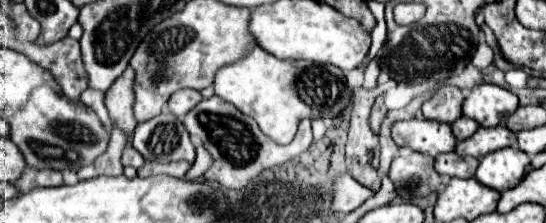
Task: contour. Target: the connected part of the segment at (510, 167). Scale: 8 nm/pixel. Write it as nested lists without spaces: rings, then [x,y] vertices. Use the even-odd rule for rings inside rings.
[[[504,147],[480,159],[476,179],[486,187],[502,193],[506,189],[516,187],[528,171],[530,171],[528,155],[520,153],[520,149]]]

